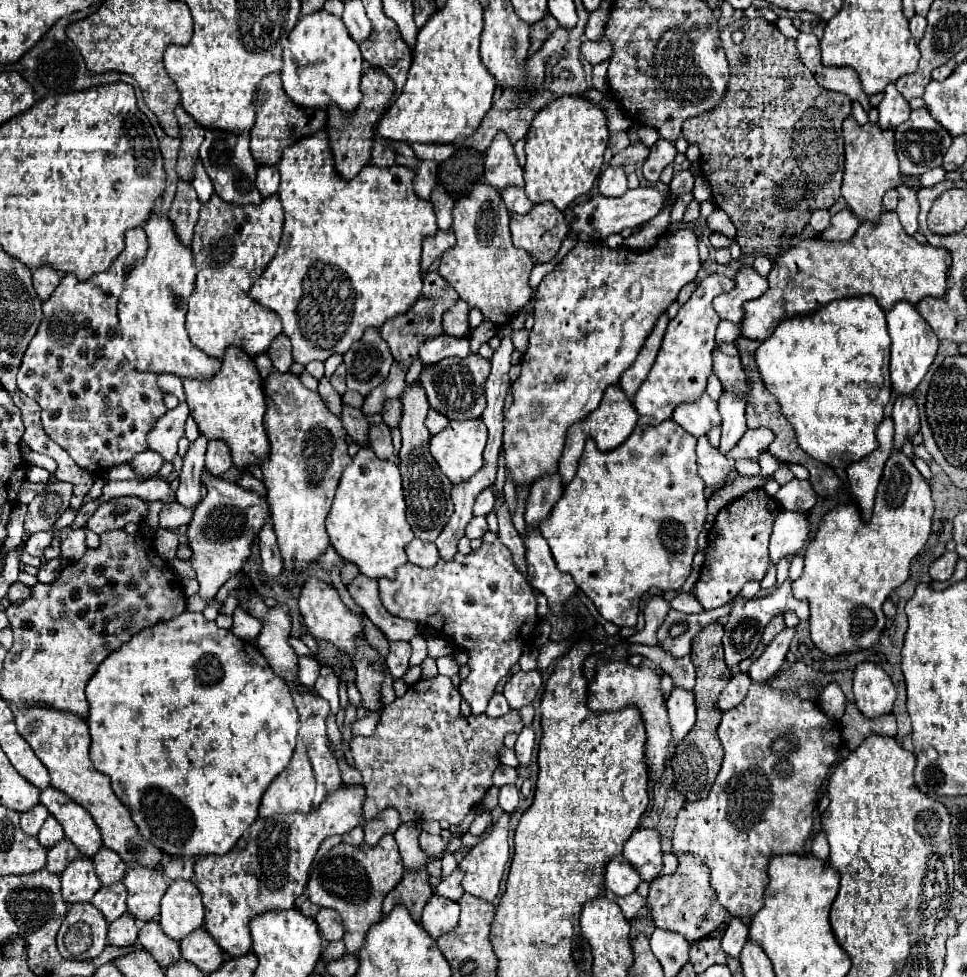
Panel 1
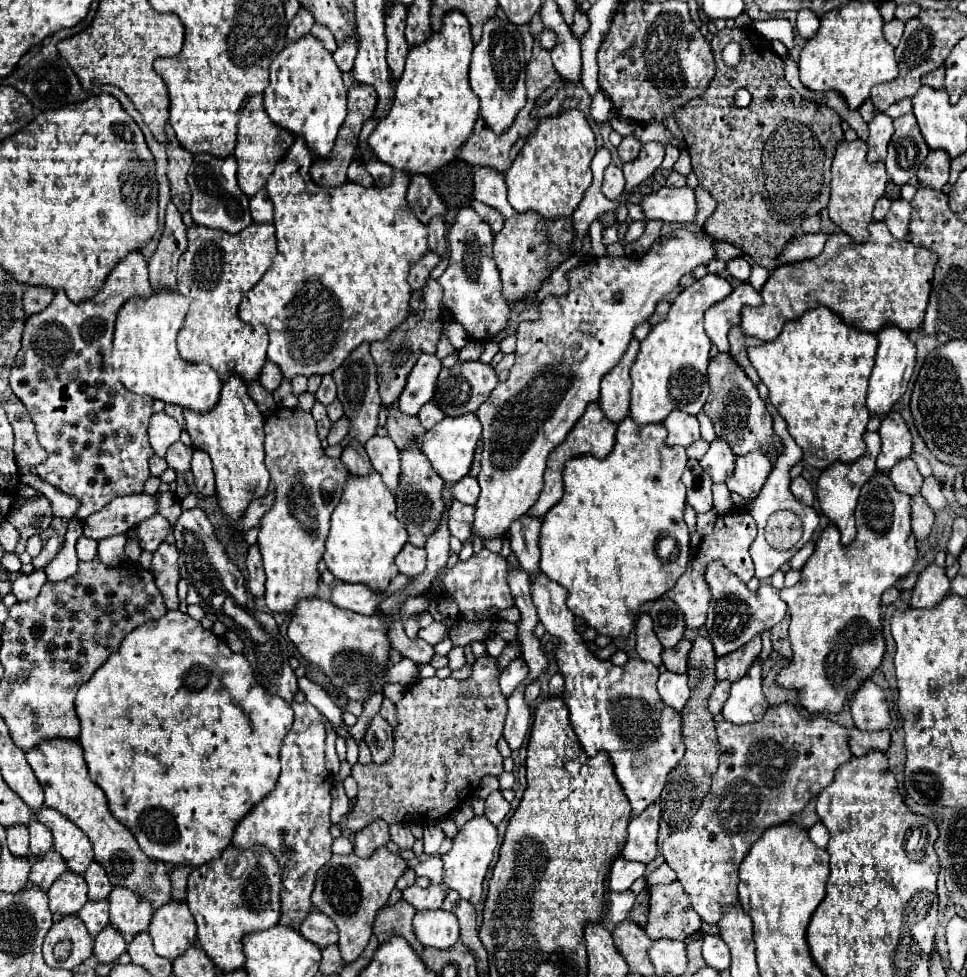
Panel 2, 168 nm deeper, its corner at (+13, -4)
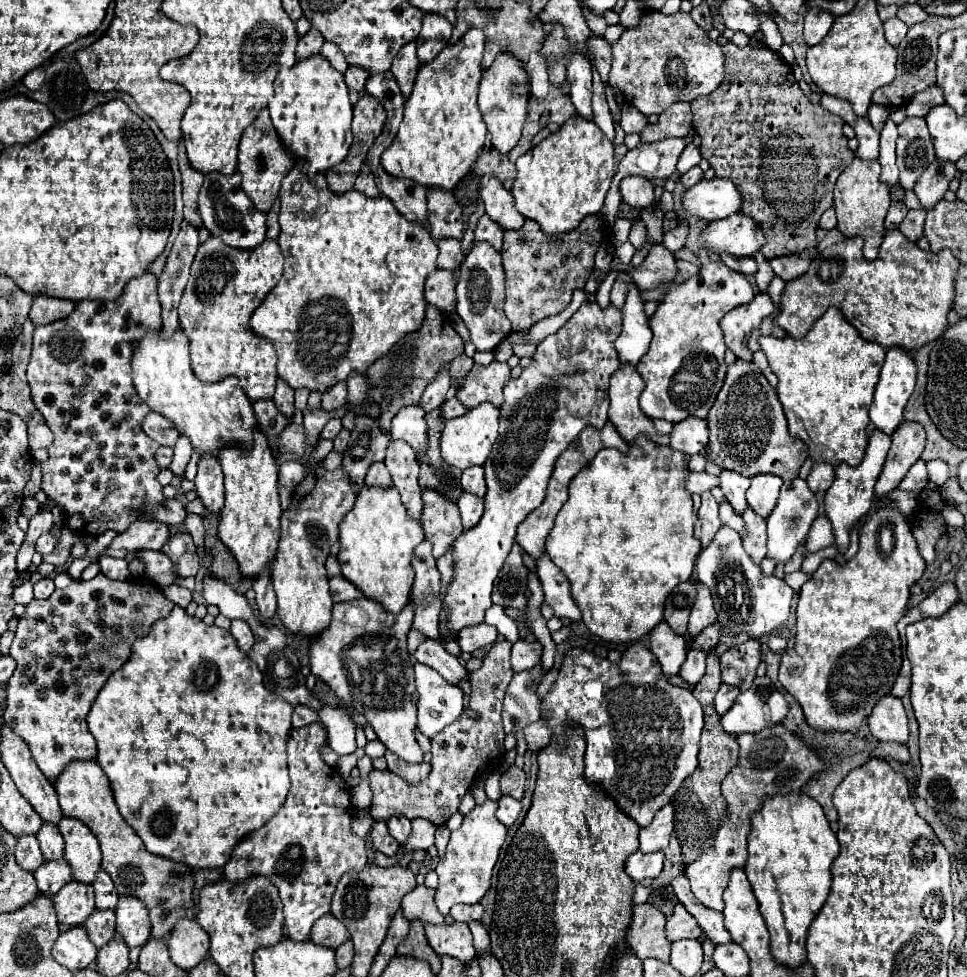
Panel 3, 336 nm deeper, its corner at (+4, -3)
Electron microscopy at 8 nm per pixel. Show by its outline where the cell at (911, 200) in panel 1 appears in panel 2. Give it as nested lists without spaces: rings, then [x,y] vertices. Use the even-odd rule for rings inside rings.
[[[903,199],[893,201],[893,205],[885,217],[885,223],[897,239],[903,239],[909,233],[909,215],[911,215],[911,205],[907,201],[903,201]]]

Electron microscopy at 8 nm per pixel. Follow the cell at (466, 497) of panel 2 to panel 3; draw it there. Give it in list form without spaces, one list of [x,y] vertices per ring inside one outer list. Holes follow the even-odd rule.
[[[474,466],[470,470],[464,470],[460,484],[462,484],[462,488],[466,492],[476,494],[478,498],[484,498],[486,484],[484,484],[484,470],[482,470],[482,466]]]

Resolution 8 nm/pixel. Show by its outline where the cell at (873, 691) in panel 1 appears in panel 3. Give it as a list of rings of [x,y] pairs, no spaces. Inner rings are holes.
[[[886,694],[878,700],[872,714],[868,716],[868,726],[876,740],[886,740],[886,742],[894,740],[906,744],[910,734],[904,706],[900,698],[892,694]]]

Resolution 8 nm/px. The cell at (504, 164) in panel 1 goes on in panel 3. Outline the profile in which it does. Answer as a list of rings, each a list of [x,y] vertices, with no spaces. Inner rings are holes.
[[[490,176],[486,180],[486,186],[480,190],[480,198],[484,202],[486,214],[502,224],[504,230],[518,230],[524,224],[524,216],[516,210],[516,202],[510,190],[504,188],[502,182],[498,182],[498,178]]]

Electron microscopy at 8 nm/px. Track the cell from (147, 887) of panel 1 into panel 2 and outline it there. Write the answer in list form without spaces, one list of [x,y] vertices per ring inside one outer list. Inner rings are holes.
[[[115,887],[109,895],[109,925],[115,927],[123,939],[129,943],[137,933],[149,929],[153,917],[153,905],[145,899],[137,899],[137,895],[127,887]]]

